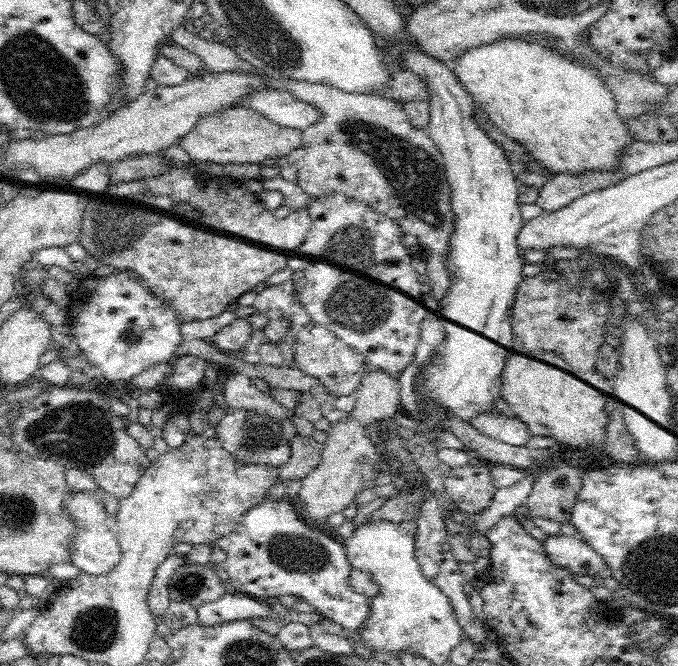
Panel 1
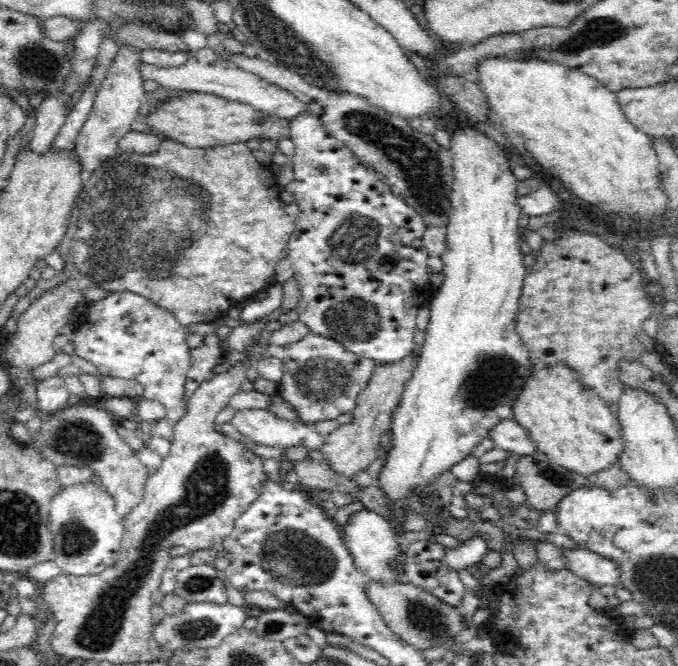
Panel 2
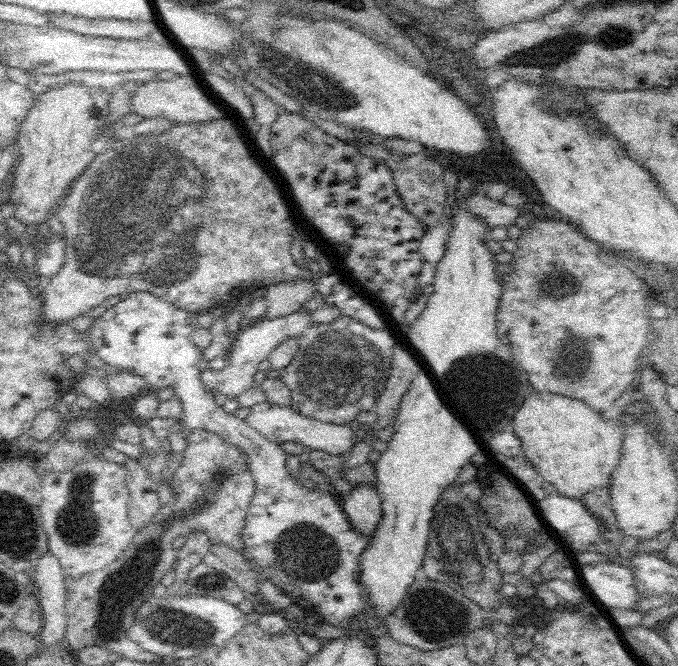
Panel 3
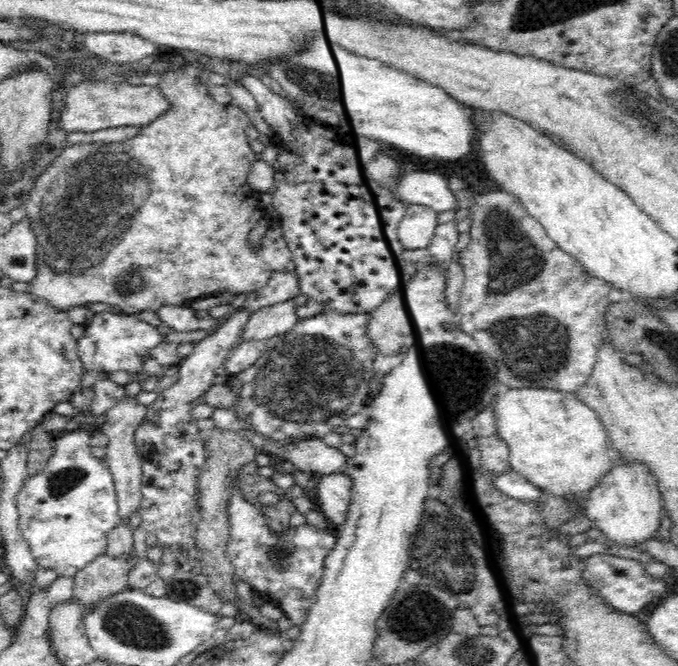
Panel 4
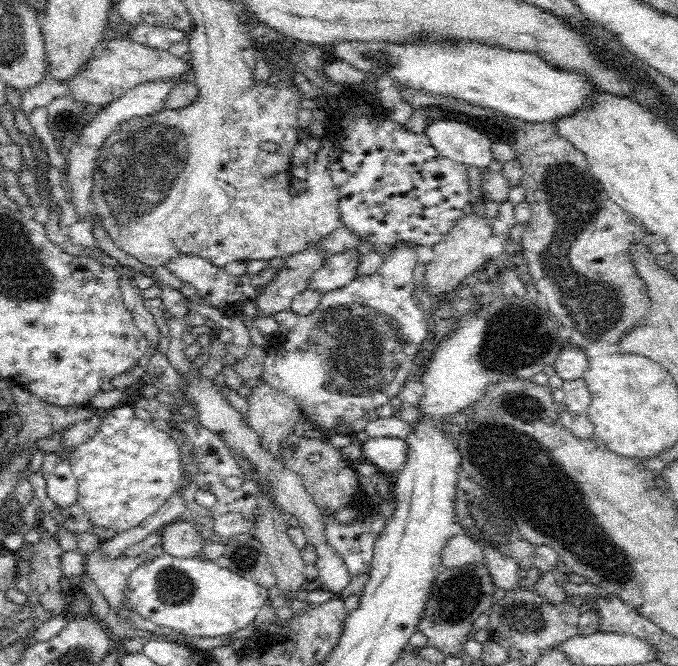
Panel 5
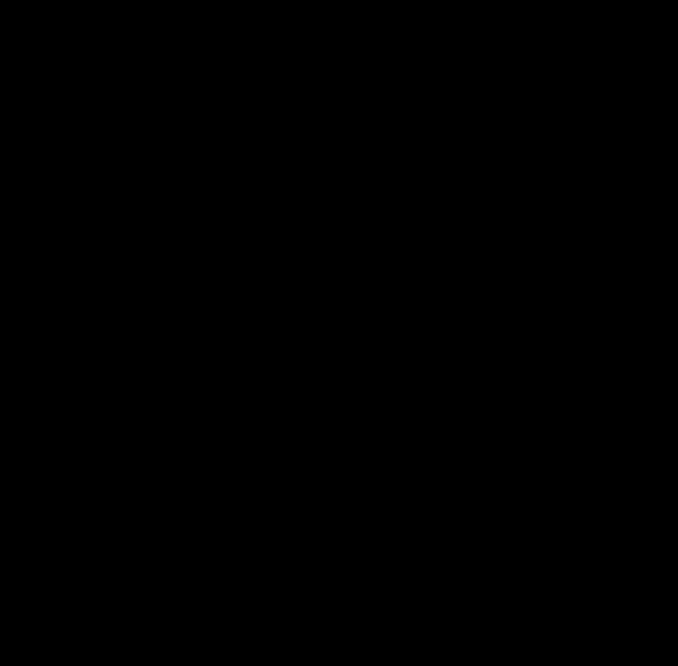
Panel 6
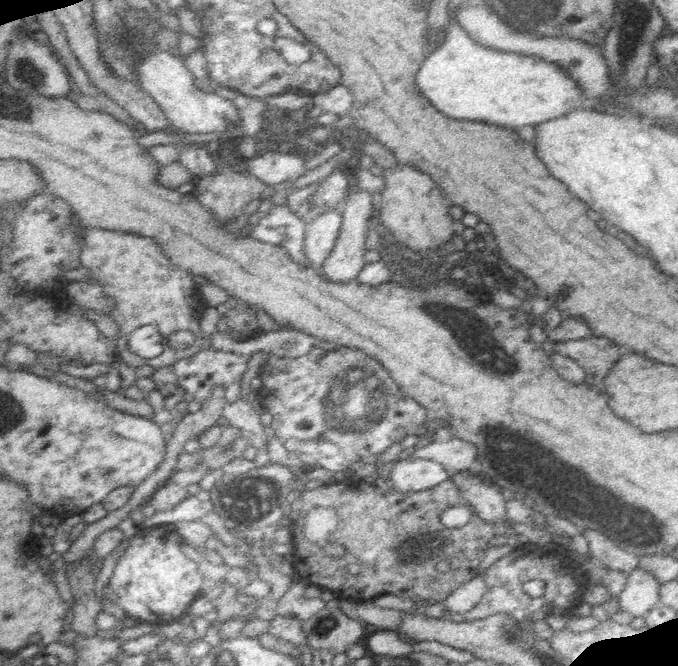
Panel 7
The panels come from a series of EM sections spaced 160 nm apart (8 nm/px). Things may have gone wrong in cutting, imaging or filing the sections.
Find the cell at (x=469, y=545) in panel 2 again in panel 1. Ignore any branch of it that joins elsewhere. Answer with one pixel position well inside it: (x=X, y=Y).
(x=506, y=501)

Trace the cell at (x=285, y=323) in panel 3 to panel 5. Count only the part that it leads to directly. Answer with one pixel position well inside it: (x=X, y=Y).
(x=339, y=270)

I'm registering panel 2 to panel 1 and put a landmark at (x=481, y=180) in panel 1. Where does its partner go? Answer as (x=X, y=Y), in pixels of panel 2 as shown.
(x=484, y=172)

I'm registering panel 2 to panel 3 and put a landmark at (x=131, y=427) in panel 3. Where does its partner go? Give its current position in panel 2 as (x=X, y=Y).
(x=126, y=431)

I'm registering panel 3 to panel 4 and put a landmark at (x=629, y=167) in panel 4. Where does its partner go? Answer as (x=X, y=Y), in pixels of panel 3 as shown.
(x=667, y=183)

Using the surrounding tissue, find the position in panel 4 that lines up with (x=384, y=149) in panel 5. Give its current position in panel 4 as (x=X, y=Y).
(x=344, y=184)

